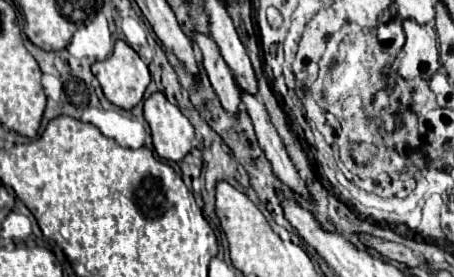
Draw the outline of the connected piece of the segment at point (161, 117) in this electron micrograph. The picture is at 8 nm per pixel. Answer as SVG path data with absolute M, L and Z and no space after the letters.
M161 92L145 100L145 120L151 128L155 152L163 160L179 162L193 150L195 132L191 122Z

